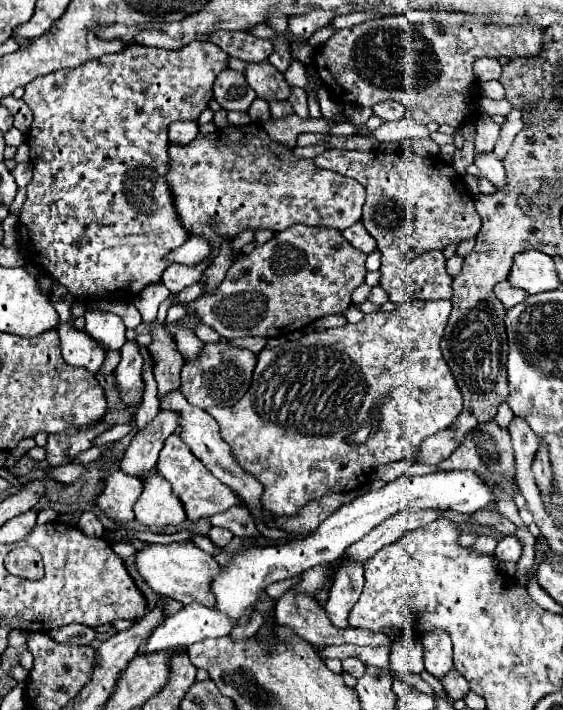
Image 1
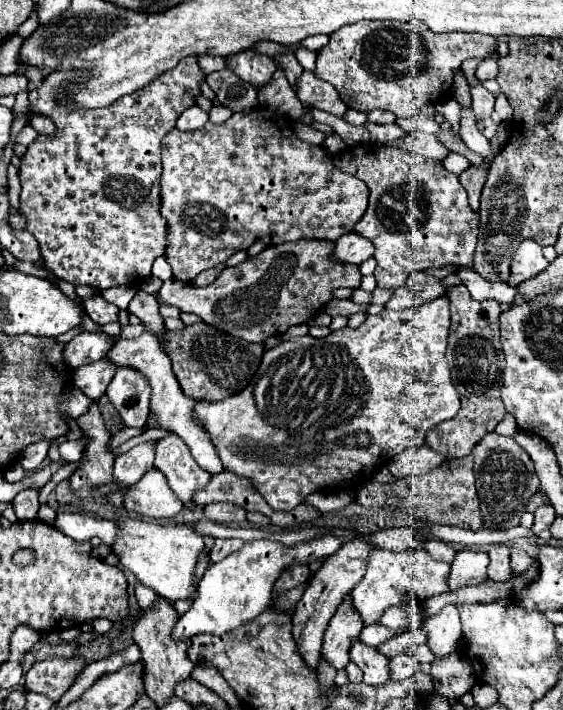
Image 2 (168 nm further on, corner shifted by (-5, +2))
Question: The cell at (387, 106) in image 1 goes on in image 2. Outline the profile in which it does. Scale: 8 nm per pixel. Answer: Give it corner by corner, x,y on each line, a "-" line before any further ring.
372,110
372,112
368,112
368,120
376,122
376,124
392,124
392,122
396,122
396,116
388,110

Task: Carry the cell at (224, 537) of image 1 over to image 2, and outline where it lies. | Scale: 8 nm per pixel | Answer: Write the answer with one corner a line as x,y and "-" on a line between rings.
220,538
214,542
214,548
210,552
210,560
212,562
220,562
222,558
226,558
228,554
240,550
244,546
242,540
234,540
234,538

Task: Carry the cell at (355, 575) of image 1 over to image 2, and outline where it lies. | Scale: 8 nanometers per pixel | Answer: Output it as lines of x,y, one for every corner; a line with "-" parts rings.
348,594
346,600
338,606
336,614
332,616
328,630
324,634
324,644
322,644
322,656
336,668
344,668
346,662
350,660
350,644
358,638
362,630
362,620
358,618
358,610
352,604
352,596

